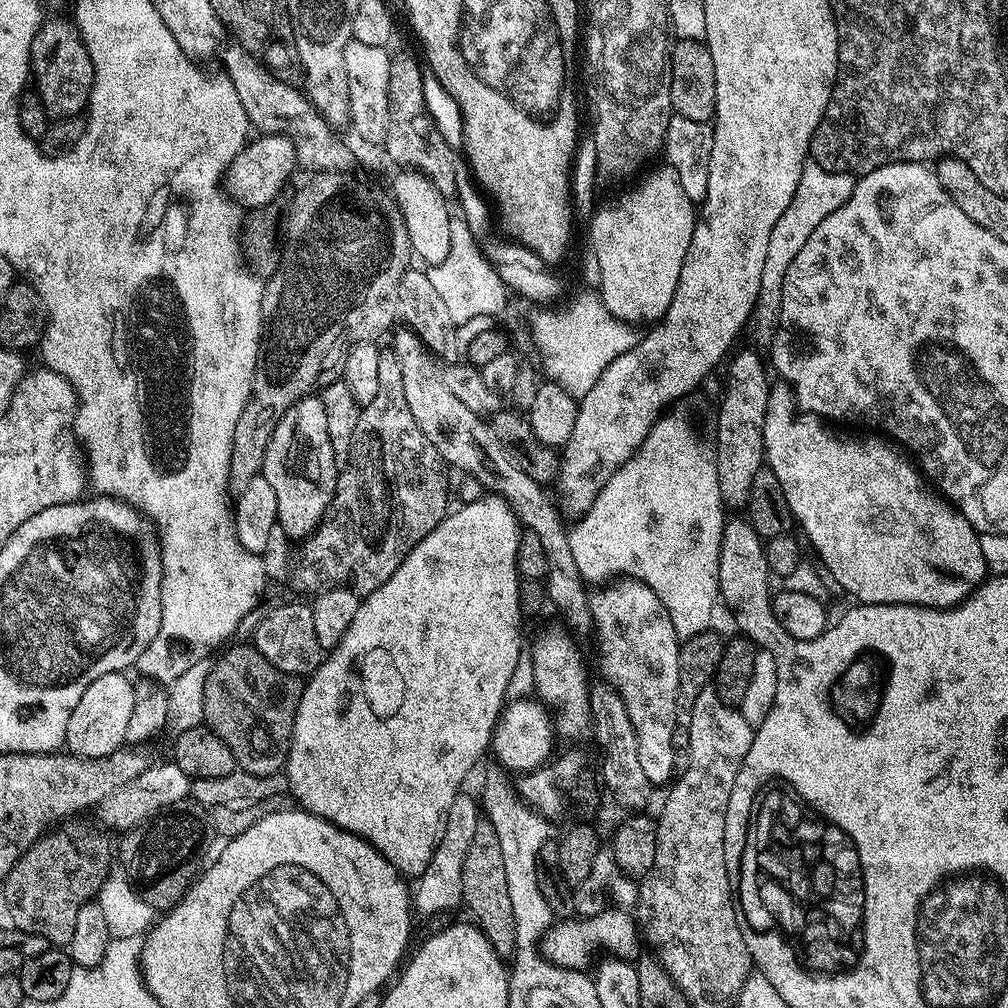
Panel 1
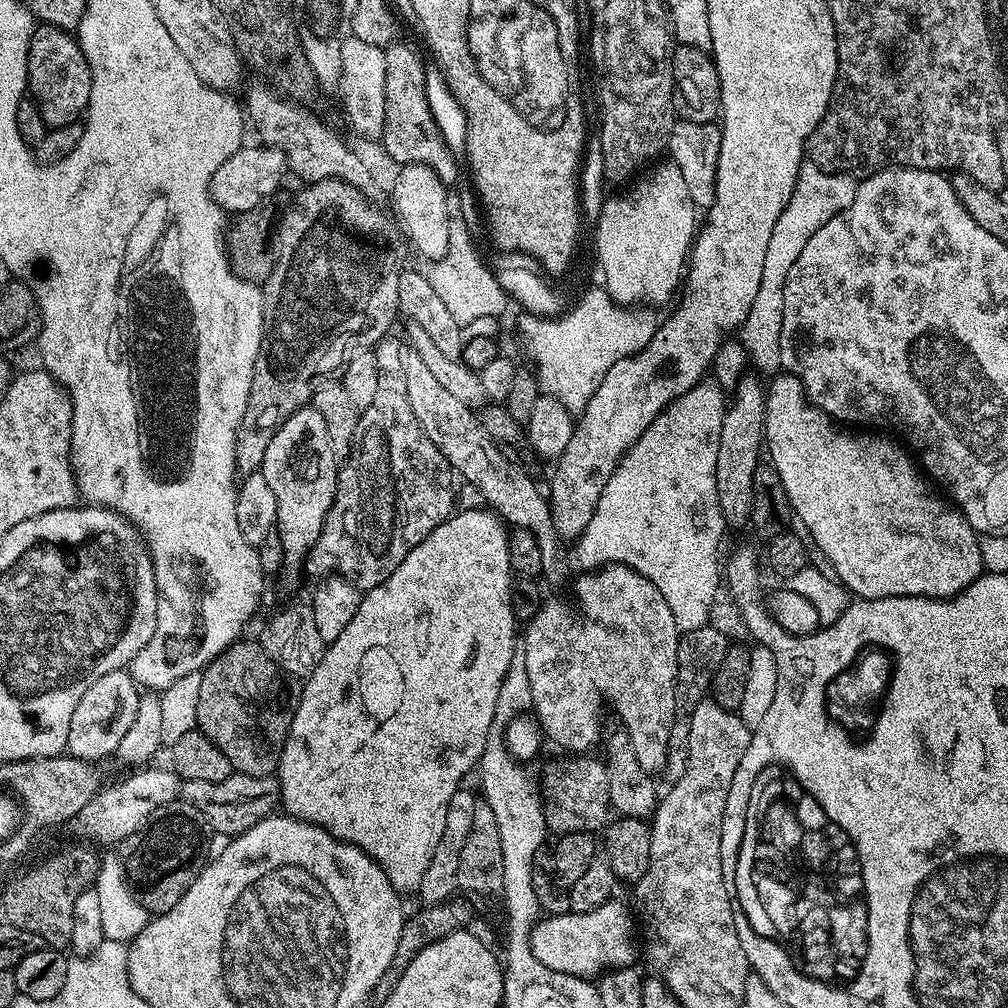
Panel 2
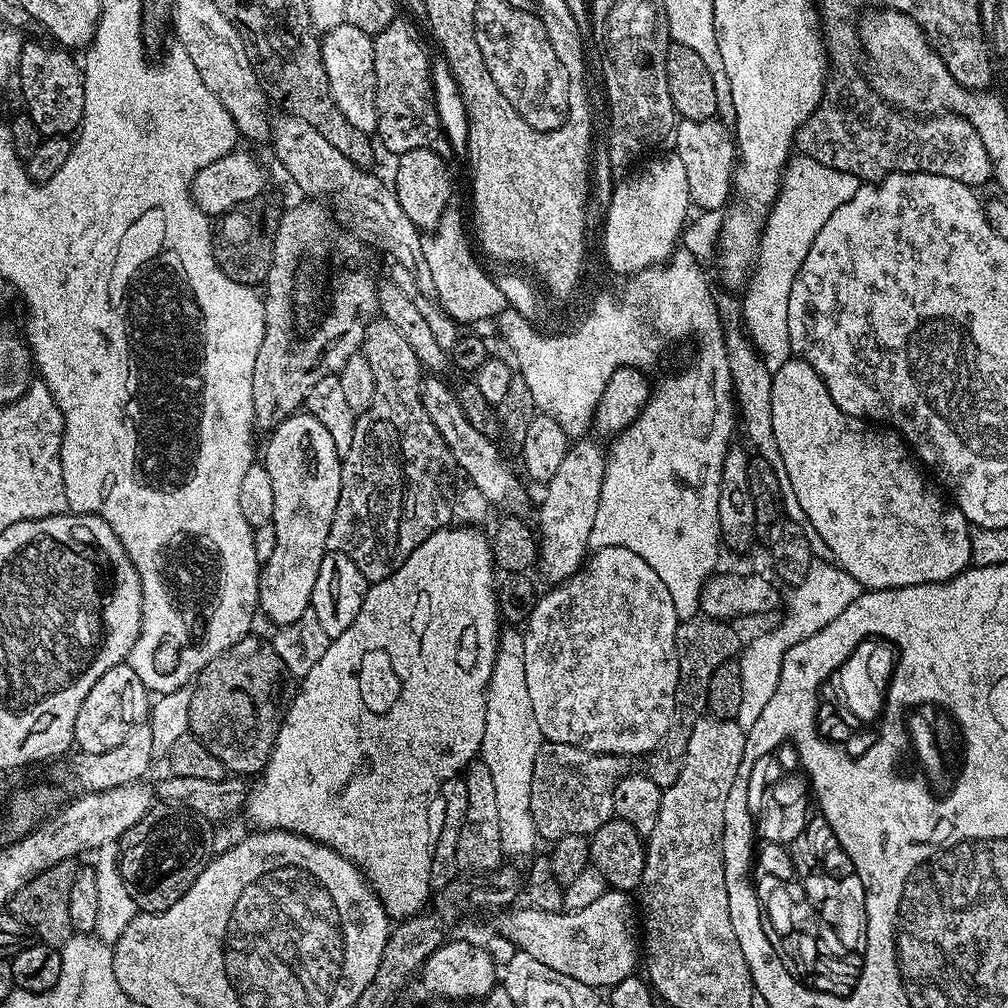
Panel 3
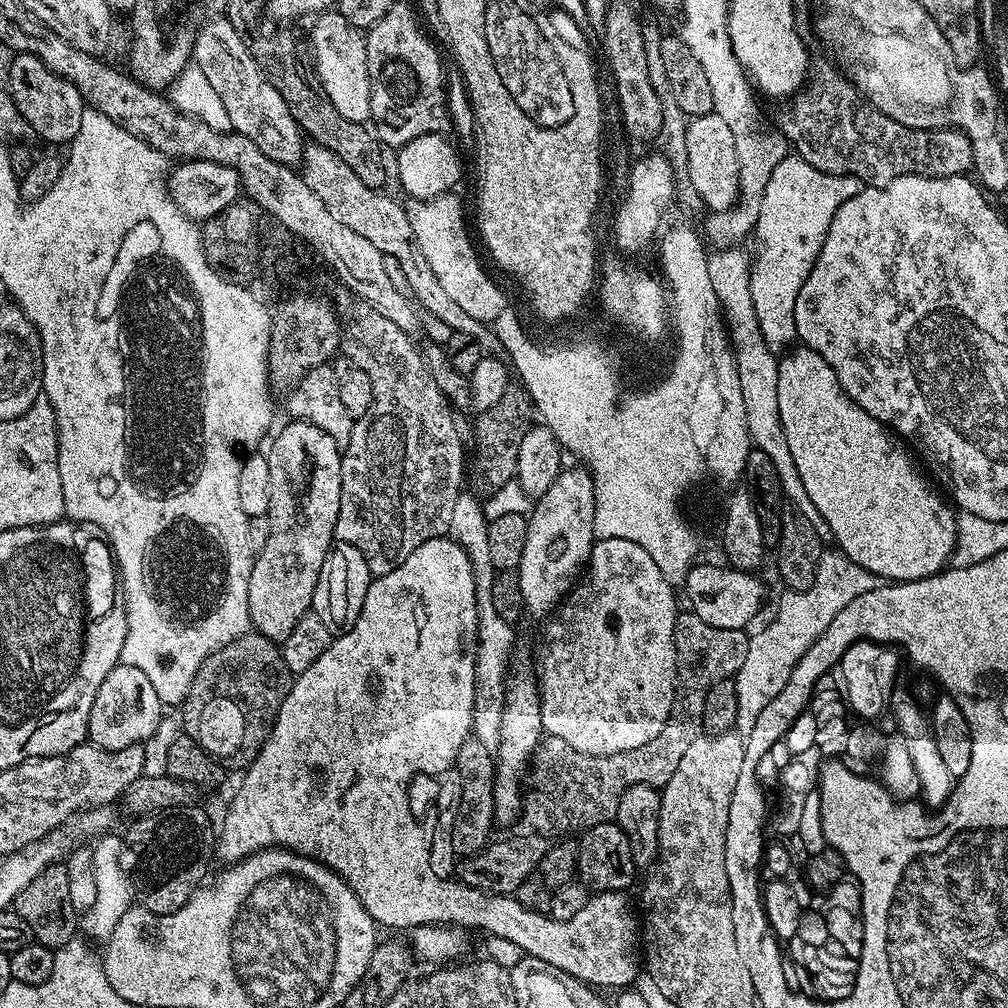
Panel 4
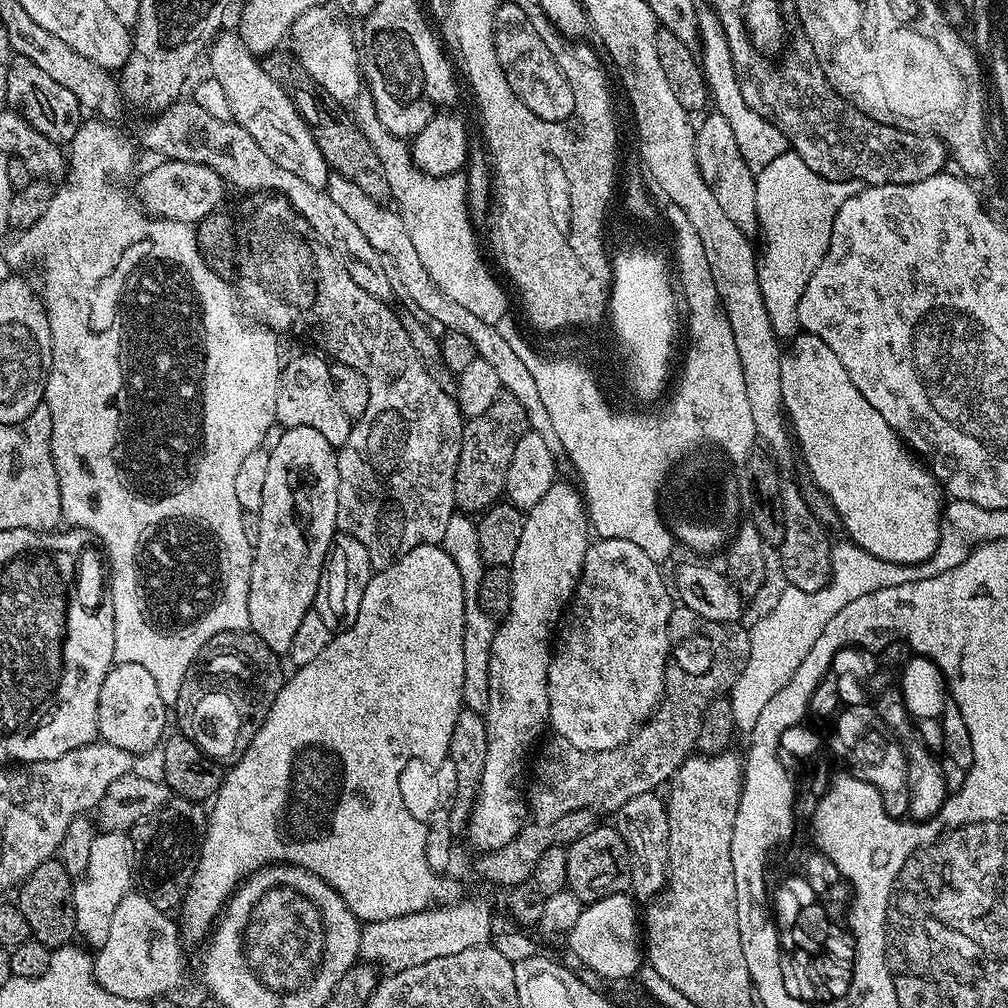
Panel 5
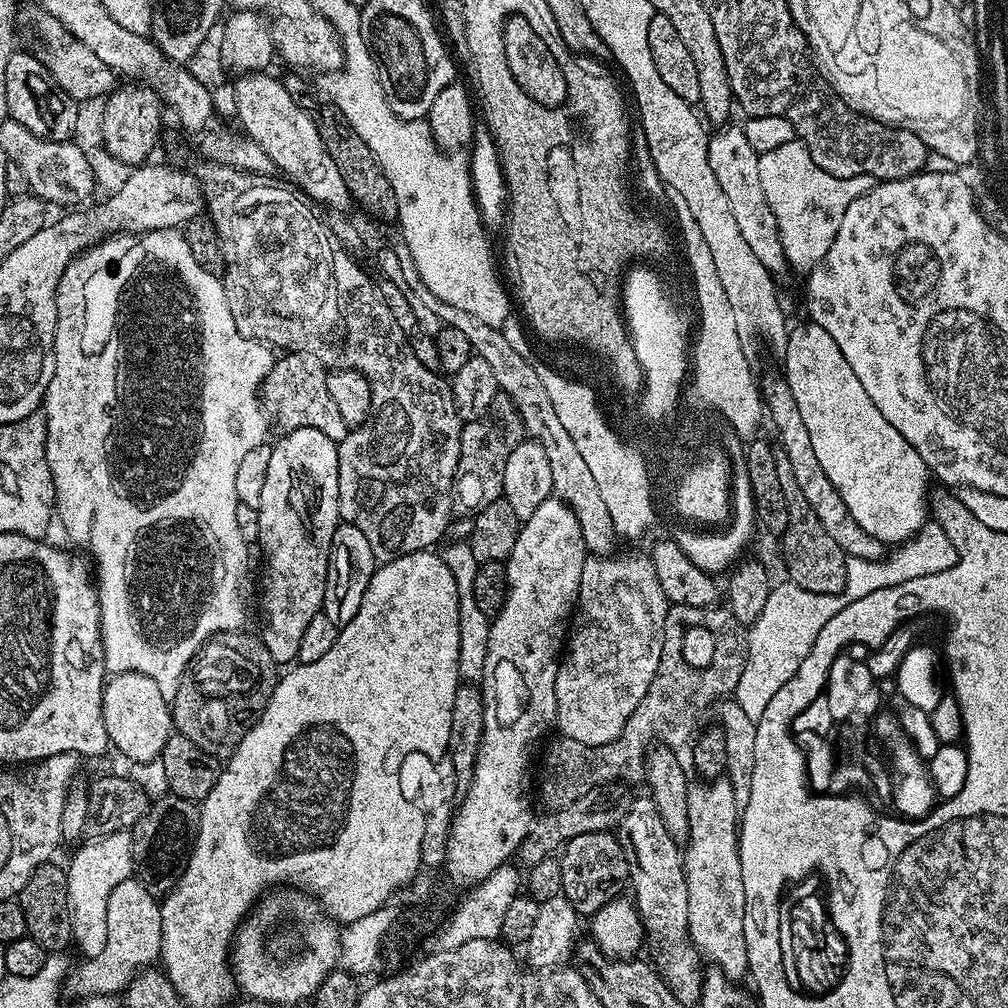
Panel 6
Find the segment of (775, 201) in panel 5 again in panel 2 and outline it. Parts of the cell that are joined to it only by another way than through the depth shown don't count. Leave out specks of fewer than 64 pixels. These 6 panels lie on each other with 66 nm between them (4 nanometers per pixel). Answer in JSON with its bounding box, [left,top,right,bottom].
[738,194,850,378]

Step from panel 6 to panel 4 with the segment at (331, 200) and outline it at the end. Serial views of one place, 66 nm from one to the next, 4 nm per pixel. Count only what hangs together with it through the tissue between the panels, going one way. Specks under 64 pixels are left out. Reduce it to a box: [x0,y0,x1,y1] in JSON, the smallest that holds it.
[192,18,306,165]

